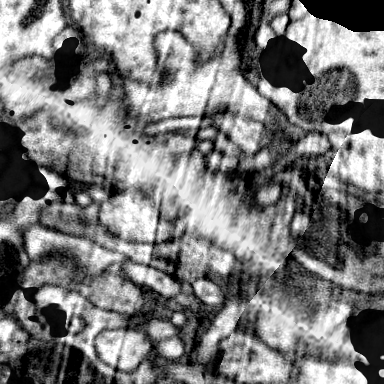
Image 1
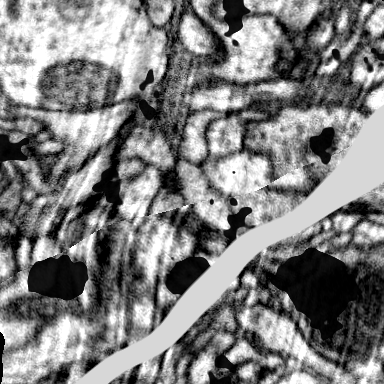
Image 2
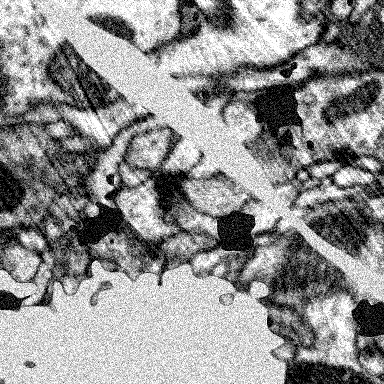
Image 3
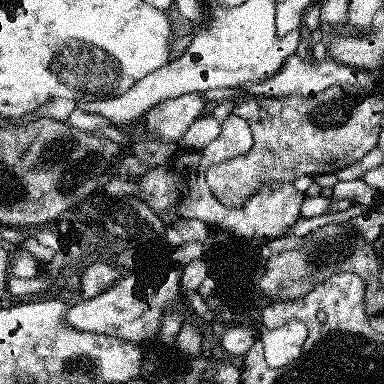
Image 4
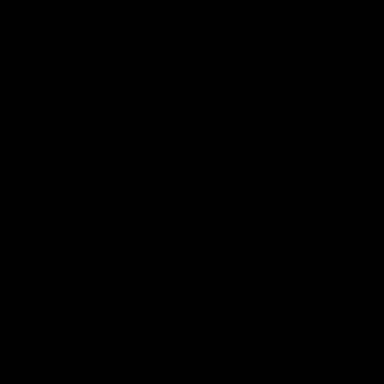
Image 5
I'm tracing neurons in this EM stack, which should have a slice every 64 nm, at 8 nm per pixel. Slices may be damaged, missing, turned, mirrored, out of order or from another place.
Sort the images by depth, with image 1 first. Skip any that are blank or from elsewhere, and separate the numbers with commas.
1, 4, 3, 2

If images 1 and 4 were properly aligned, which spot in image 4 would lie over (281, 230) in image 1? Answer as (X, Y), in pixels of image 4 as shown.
(139, 193)

